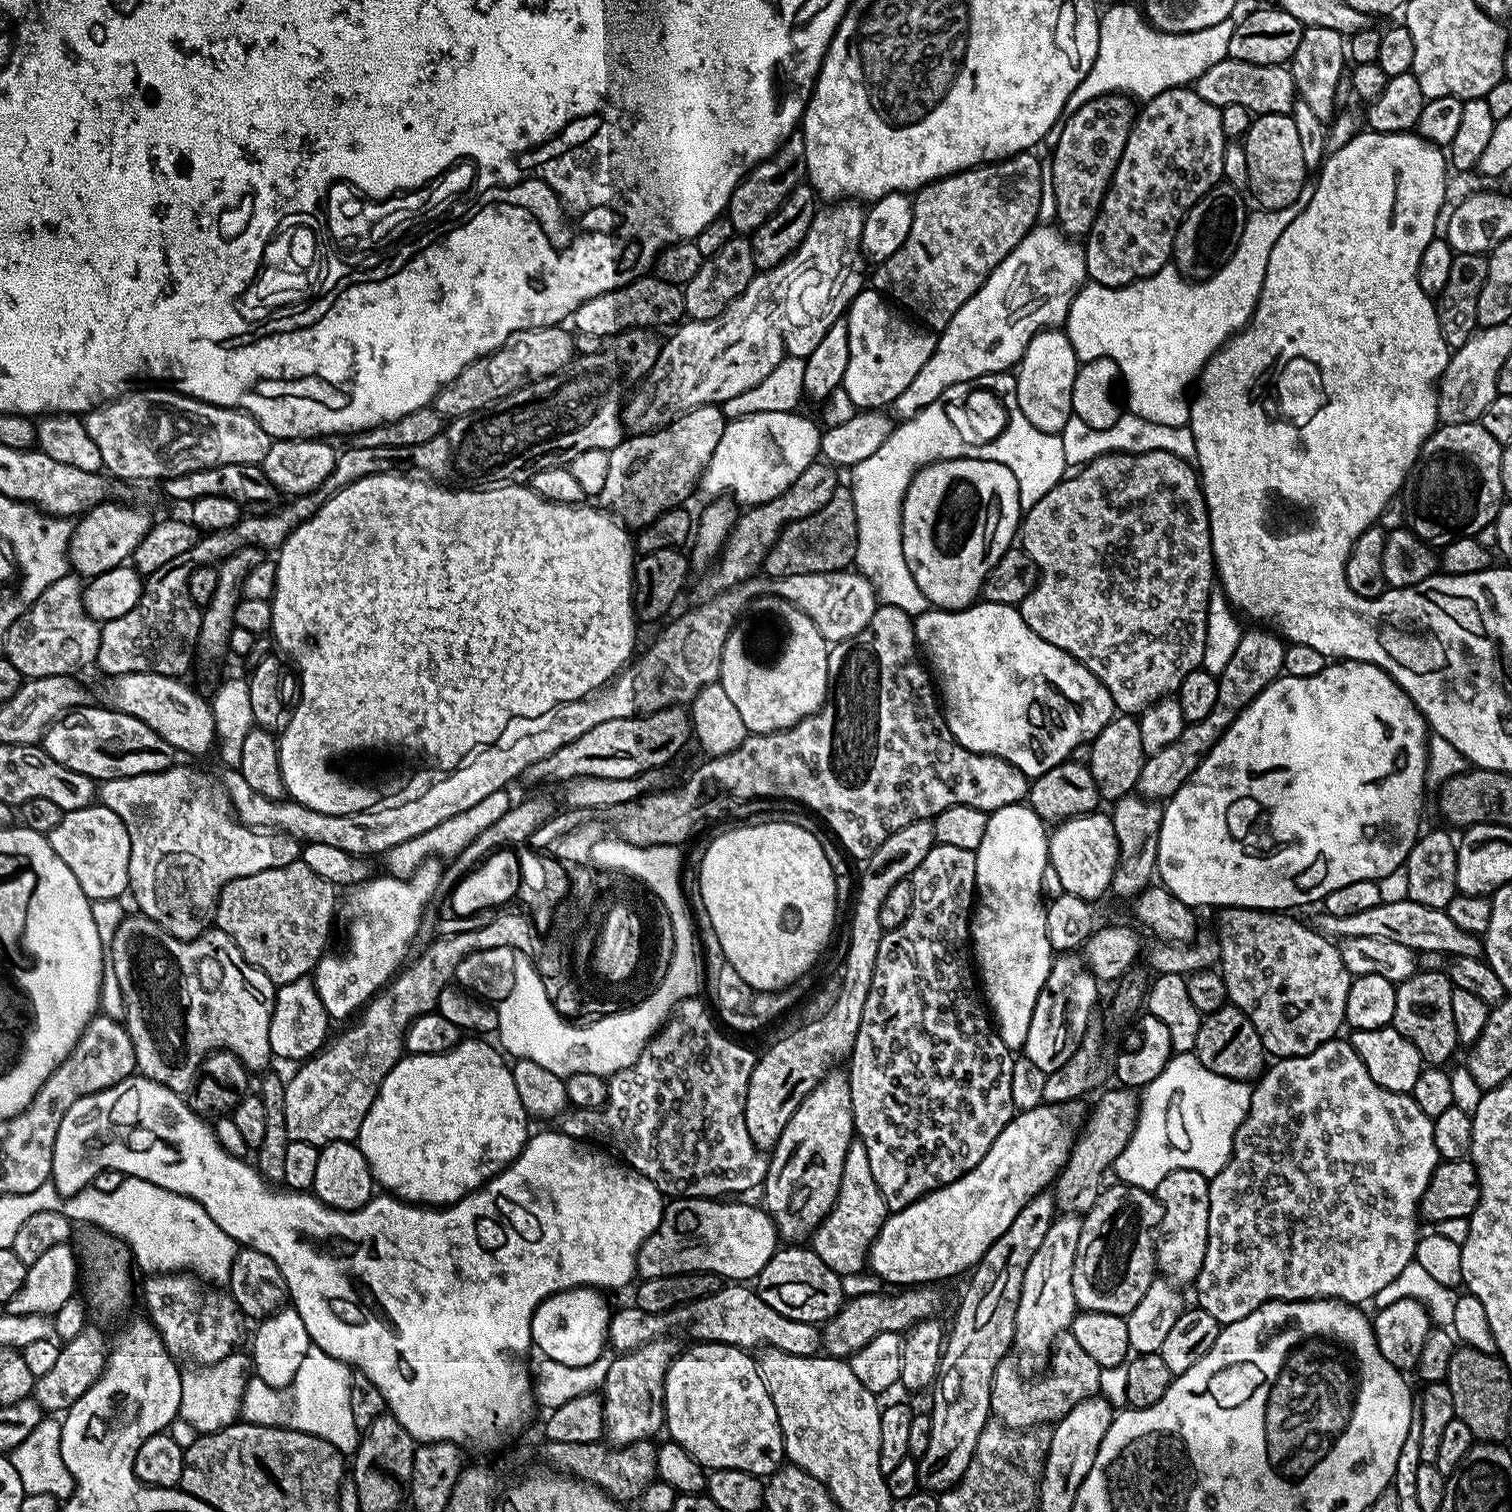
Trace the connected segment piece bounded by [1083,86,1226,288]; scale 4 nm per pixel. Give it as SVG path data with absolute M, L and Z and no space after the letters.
M1188 86L1166 90L1162 94L1155 96L1153 100L1147 101L1141 108L1144 109L1141 112L1139 109L1135 113L1132 129L1126 138L1126 150L1122 150L1122 158L1114 170L1112 181L1108 183L1108 189L1104 195L1102 206L1096 215L1094 226L1090 229L1086 239L1083 241L1088 280L1093 284L1101 284L1102 286L1110 286L1111 288L1121 288L1123 284L1133 284L1134 281L1141 280L1147 276L1153 276L1158 270L1166 267L1172 255L1172 243L1176 237L1176 231L1184 220L1184 216L1208 191L1215 188L1217 184L1224 180L1222 158L1224 157L1226 137L1222 130L1222 114L1219 108L1216 108L1210 102L1206 102L1206 98L1202 98L1195 90Z

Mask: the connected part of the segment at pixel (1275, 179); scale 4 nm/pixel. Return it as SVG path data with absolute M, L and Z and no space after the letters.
M1259 114L1253 119L1247 134L1242 137L1246 150L1246 167L1250 169L1247 191L1257 200L1261 209L1285 208L1299 201L1299 196L1305 195L1304 179L1310 176L1310 169L1306 166L1306 158L1302 158L1302 141L1298 139L1298 126L1294 126L1291 114Z

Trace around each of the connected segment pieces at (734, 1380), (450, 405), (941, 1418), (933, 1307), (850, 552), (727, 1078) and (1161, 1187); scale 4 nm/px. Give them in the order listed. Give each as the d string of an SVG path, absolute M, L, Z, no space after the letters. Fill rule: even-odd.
M696 1342L679 1353L664 1376L664 1428L667 1435L686 1454L690 1454L706 1470L746 1470L767 1478L785 1463L782 1430L778 1426L778 1410L770 1399L770 1390L762 1382L756 1360L745 1349L719 1342Z
M564 326L531 328L510 334L510 338L506 338L498 350L467 364L462 374L458 374L458 378L454 378L436 395L436 413L445 418L455 418L480 412L518 390L521 384L530 384L533 380L552 376L567 368L574 359L574 336L566 329Z
M1048 1190L1039 1192L1033 1200L1026 1202L1026 1206L1022 1206L1018 1218L1010 1222L1010 1230L993 1242L971 1273L972 1281L956 1308L952 1328L950 1324L946 1332L938 1379L931 1393L930 1442L916 1465L923 1487L931 1493L939 1494L953 1488L962 1474L966 1474L970 1458L974 1458L978 1434L989 1424L992 1416L990 1386L994 1382L994 1370L1013 1347L1018 1298L1022 1294L1026 1266L1030 1266L1034 1250L1042 1246L1042 1238L1046 1238L1046 1230L1050 1230L1057 1215L1053 1193Z
M914 1286L911 1288L901 1289L898 1294L886 1294L886 1292L878 1291L876 1293L866 1294L862 1297L854 1297L849 1299L841 1308L838 1314L834 1314L822 1328L822 1348L827 1355L837 1358L851 1358L855 1352L862 1350L862 1346L866 1346L866 1342L870 1342L870 1338L876 1338L878 1334L886 1334L887 1332L903 1333L912 1328L917 1322L929 1320L935 1317L942 1300L940 1291L934 1286Z
M838 490L830 498L830 502L822 506L822 510L785 526L768 550L763 571L772 578L790 574L842 572L855 561L857 542L858 522L852 493L848 490Z
M689 998L676 1005L639 1058L607 1077L608 1098L602 1105L604 1128L615 1151L624 1152L623 1163L650 1178L668 1198L728 1198L740 1194L736 1192L759 1189L768 1173L769 1157L750 1138L744 1113L757 1053L731 1040L736 1038L722 1031L709 1005L702 1001Z
M1174 1170L1158 1182L1154 1193L1164 1213L1155 1237L1156 1266L1159 1275L1177 1286L1191 1285L1202 1270L1206 1258L1208 1223L1210 1222L1209 1177L1194 1170Z

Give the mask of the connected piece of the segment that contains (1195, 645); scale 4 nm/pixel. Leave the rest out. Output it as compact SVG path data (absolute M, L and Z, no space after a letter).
M1162 450L1107 452L1104 456L1094 458L1079 470L1065 475L1060 484L1054 486L1050 494L1046 494L1046 498L1038 498L1027 505L1018 529L1018 544L1026 554L1030 554L1030 558L1036 563L1036 569L1040 572L1034 590L1030 590L1030 594L1026 594L1026 598L1018 605L1026 626L1030 626L1030 630L1034 630L1038 638L1046 638L1050 646L1058 646L1058 650L1066 650L1066 654L1082 662L1082 666L1086 666L1086 670L1090 670L1090 674L1094 674L1094 678L1098 678L1098 682L1102 682L1102 686L1110 690L1110 698L1121 713L1143 712L1155 700L1175 693L1180 687L1182 678L1186 678L1186 674L1203 665L1208 599L1214 591L1214 561L1208 507L1204 504L1204 492L1200 489L1197 469L1189 461Z

